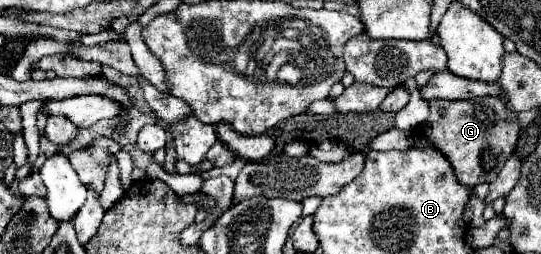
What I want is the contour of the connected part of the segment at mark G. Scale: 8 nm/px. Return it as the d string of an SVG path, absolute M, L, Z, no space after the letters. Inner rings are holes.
M481 96L473 100L433 100L429 104L429 120L421 132L429 140L431 148L439 150L453 166L457 182L473 188L483 182L493 182L501 172L507 158L515 152L519 140L519 120L503 108L503 100L497 96Z

